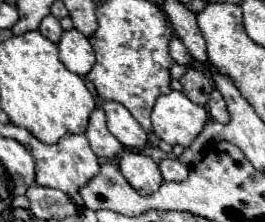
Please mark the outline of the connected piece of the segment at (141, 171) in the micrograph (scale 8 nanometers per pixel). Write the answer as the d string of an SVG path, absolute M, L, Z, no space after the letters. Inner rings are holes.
M126 151L120 159L120 171L126 177L126 181L142 195L152 195L162 185L162 175L158 165L140 153Z

